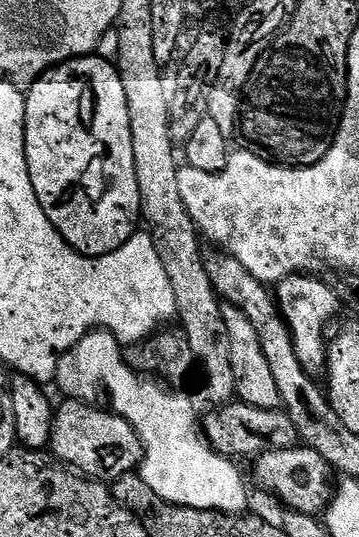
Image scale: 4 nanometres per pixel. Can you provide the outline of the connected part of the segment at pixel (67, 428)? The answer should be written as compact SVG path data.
M65 401L61 408L60 406L56 408L51 440L52 454L80 474L98 481L116 481L122 479L124 475L136 472L143 462L143 444L136 428L122 415L109 409L100 411L93 406L97 405L90 405L85 401Z

